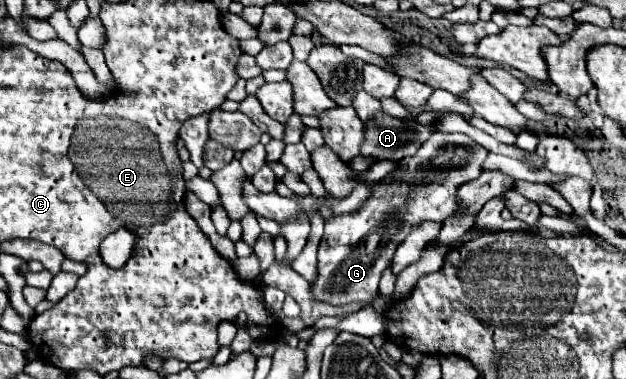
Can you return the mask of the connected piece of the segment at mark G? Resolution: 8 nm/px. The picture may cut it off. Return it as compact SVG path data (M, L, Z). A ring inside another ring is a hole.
M434 133L418 151L424 151L424 165L420 175L416 175L422 177L422 181L412 177L412 181L406 179L406 183L394 181L390 185L376 185L372 187L372 197L356 213L326 221L318 250L317 278L310 287L316 299L330 305L352 301L364 305L372 303L378 295L382 271L388 267L396 247L412 231L414 223L454 217L458 209L458 185L478 179L488 157L486 149L470 141L464 133ZM432 163L436 163L436 167L432 167ZM390 223L394 223L394 227L390 227Z

